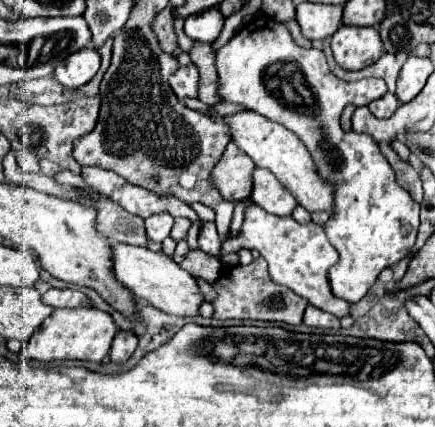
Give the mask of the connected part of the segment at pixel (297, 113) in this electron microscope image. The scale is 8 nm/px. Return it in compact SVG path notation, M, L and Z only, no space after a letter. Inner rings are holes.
M259 18L249 22L245 28L241 28L223 48L217 50L217 74L219 74L219 94L225 98L225 102L243 104L247 110L253 110L277 124L283 124L287 130L297 134L307 150L313 156L313 162L317 166L317 172L337 184L335 190L335 214L333 220L327 222L327 238L339 252L339 262L333 264L327 272L331 292L347 302L359 302L367 290L377 280L379 272L383 268L389 268L403 260L409 250L415 244L417 228L419 228L419 204L411 200L411 196L395 182L395 174L385 160L385 156L379 152L377 142L369 134L355 134L345 132L339 126L339 116L347 104L365 106L373 102L375 98L381 98L387 92L387 86L379 78L365 78L357 82L345 82L339 80L329 72L325 54L321 50L305 50L297 46L287 30L285 24L271 20L271 18Z

